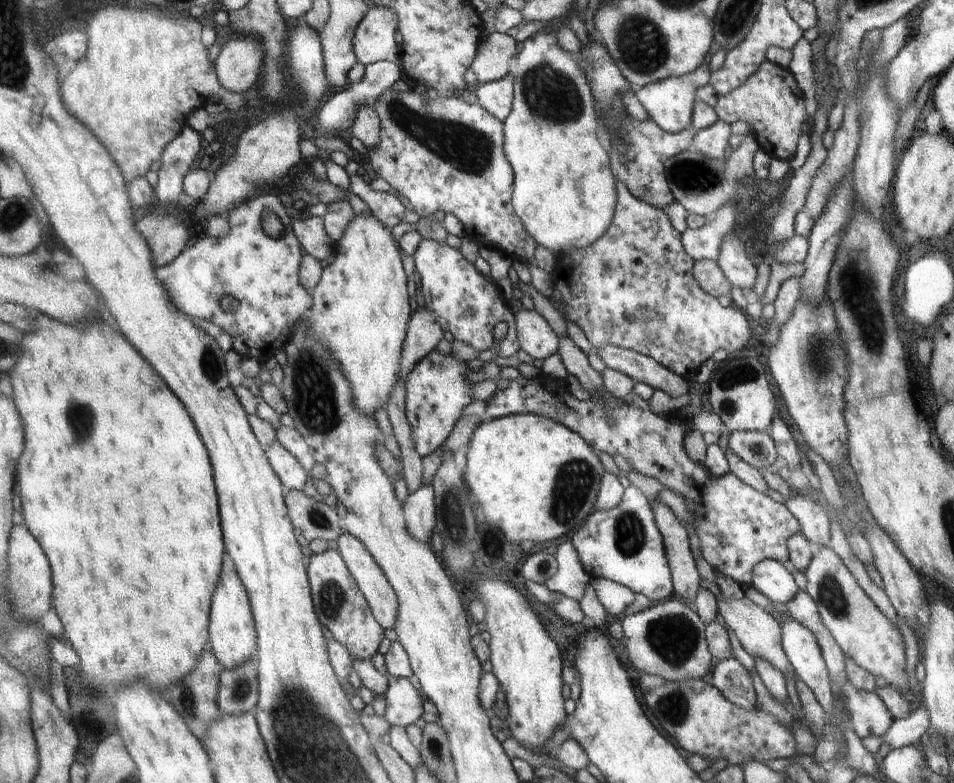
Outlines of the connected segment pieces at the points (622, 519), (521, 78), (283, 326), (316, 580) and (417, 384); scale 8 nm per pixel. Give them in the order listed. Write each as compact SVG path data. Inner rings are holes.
M631 484L623 492L620 504L610 510L596 510L592 513L586 524L578 532L573 533L570 538L578 558L584 568L584 572L592 578L606 578L628 586L638 594L645 594L651 601L660 602L672 596L671 567L667 557L666 541L663 539L662 531L654 522L652 510L648 506L648 500L638 490L636 485Z
M536 33L530 38L527 38L523 43L518 57L513 62L514 106L511 108L511 114L507 116L506 120L503 120L504 149L506 150L507 159L511 162L512 169L515 172L513 194L515 212L526 226L528 234L535 238L536 244L548 248L558 258L562 253L570 254L570 252L580 250L580 248L586 248L602 235L606 234L608 227L614 222L615 208L619 202L618 182L614 182L614 174L612 174L613 170L610 170L608 154L604 152L604 148L598 142L598 136L596 136L598 118L596 118L594 106L592 106L594 104L594 98L592 98L590 86L588 86L586 78L582 76L576 60L564 48L560 48L554 33Z
M277 192L260 193L260 196L255 196L242 207L236 208L236 212L230 214L229 220L232 224L232 234L228 238L209 236L194 242L174 263L158 267L156 274L164 288L168 289L172 302L178 306L184 318L212 321L232 335L235 350L240 353L242 359L256 358L259 362L266 362L292 342L296 327L310 314L312 297L299 280L304 251L294 234L288 210L282 205ZM264 211L272 211L280 218L285 229L282 238L273 238L264 232L261 224ZM226 296L238 300L239 306L234 312L224 310L222 300Z
M333 549L313 554L308 564L308 576L312 576L312 596L316 596L316 608L320 608L320 620L324 620L324 626L332 632L334 639L348 648L354 662L371 660L378 652L384 630L378 626L379 621L375 619L343 555Z
M436 348L430 355L424 356L405 378L407 420L415 432L416 450L421 457L436 452L446 442L464 408L474 402L474 384L467 378L470 371L466 361L458 360L452 352L442 354Z

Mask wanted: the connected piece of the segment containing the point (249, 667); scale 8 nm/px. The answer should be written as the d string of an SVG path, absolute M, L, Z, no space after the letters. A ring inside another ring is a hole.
M248 660L248 664L240 664L240 668L225 670L220 689L220 708L224 714L242 716L245 712L254 711L259 698L259 673L255 669L256 662Z

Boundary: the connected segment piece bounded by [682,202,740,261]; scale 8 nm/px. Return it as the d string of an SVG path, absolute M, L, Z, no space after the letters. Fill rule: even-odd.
M735 202L720 207L716 215L707 218L702 228L686 229L682 233L683 247L692 260L718 260L718 254L724 236L735 230L739 224L740 214Z

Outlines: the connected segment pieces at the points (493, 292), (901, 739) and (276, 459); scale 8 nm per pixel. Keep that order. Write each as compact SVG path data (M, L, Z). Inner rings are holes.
M421 239L418 248L413 254L415 271L420 276L419 297L426 304L426 308L432 308L439 318L439 324L443 330L450 332L456 340L466 343L478 352L483 350L496 350L499 361L518 352L518 340L514 330L514 314L506 306L498 286L476 272L474 264L464 260L464 256L450 248L448 243L440 244L439 241ZM496 324L506 324L506 336L496 342L494 329Z
M922 703L914 708L906 718L895 720L891 724L890 730L881 736L884 740L884 751L900 750L900 748L904 748L904 745L919 742L922 734L929 729L928 710Z
M274 440L268 446L267 455L270 457L272 468L275 468L280 480L288 486L288 490L303 490L310 474L289 450L286 450L278 440Z

